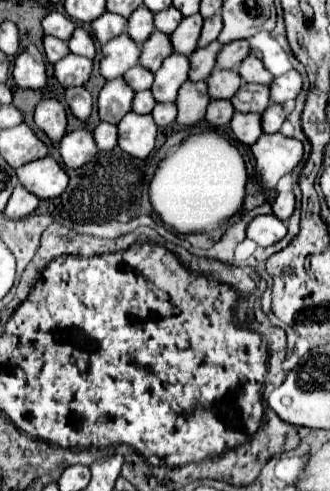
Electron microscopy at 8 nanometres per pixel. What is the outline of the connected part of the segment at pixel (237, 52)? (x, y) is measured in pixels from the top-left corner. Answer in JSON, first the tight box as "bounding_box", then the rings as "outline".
{"bounding_box":[217,41,249,69],"outline":[[[233,41],[221,47],[217,53],[217,67],[219,69],[237,69],[239,63],[249,55],[247,41]]]}

